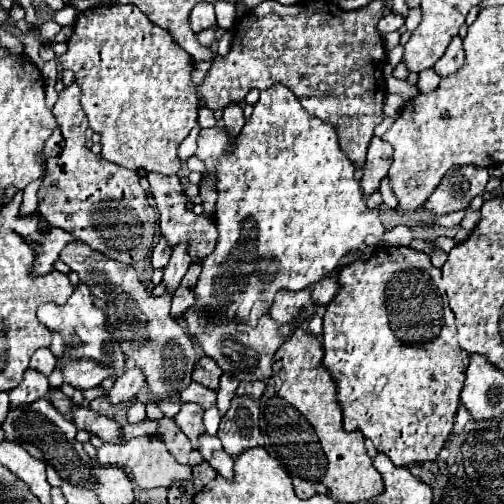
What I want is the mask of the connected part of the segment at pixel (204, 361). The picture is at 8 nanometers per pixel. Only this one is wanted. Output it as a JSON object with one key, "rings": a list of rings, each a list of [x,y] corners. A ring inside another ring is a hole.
{"rings":[[[204,355],[192,371],[192,381],[200,383],[204,387],[210,387],[210,389],[218,389],[218,377],[220,375],[222,375],[222,369],[218,369],[218,365],[214,365],[214,359]]]}

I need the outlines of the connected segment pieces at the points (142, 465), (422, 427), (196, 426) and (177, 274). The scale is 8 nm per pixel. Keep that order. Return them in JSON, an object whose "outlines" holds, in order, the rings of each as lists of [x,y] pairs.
{"outlines":[[[[156,435],[136,437],[136,439],[130,439],[126,443],[106,443],[98,449],[98,461],[100,461],[100,465],[112,465],[112,467],[126,469],[126,473],[132,477],[132,481],[142,489],[170,487],[174,481],[192,479],[190,465],[180,465],[174,459],[174,455],[166,449],[164,441]]],[[[378,247],[374,251],[374,255],[366,261],[354,261],[352,265],[344,267],[338,275],[338,283],[340,289],[334,295],[334,299],[326,305],[326,313],[324,313],[324,331],[322,331],[322,345],[324,345],[324,357],[322,357],[322,367],[332,375],[334,383],[336,383],[336,397],[344,415],[344,427],[346,431],[354,431],[360,429],[364,433],[366,439],[370,439],[374,443],[374,447],[388,455],[392,459],[394,465],[412,465],[412,463],[422,463],[422,461],[430,461],[436,459],[438,451],[442,449],[444,441],[448,439],[450,431],[452,431],[452,423],[454,423],[454,413],[458,409],[460,403],[460,391],[462,391],[462,373],[466,371],[468,359],[470,355],[466,351],[462,351],[462,347],[458,345],[456,339],[456,319],[454,313],[448,305],[448,295],[442,283],[442,273],[438,267],[434,267],[430,263],[430,257],[424,251],[414,251],[410,247]]],[[[182,403],[182,409],[174,417],[176,425],[188,435],[192,445],[198,445],[198,435],[204,433],[202,413],[204,413],[204,409],[198,403]]],[[[182,241],[172,247],[172,257],[164,269],[164,285],[168,291],[174,291],[180,285],[180,279],[188,271],[188,265],[192,263],[192,257],[188,253],[188,243]]]]}

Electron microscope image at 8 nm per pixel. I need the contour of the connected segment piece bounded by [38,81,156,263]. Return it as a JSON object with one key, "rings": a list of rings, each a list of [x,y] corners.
{"rings":[[[76,81],[66,85],[58,101],[52,109],[58,127],[54,133],[46,139],[44,155],[46,155],[46,177],[38,189],[38,213],[50,221],[50,225],[66,229],[76,239],[90,245],[94,251],[120,261],[120,263],[136,263],[142,261],[154,243],[154,231],[156,231],[156,213],[148,203],[148,195],[138,183],[138,173],[130,169],[122,169],[120,165],[114,165],[106,161],[102,155],[92,153],[86,147],[86,129],[88,121],[80,107],[80,87]]]}

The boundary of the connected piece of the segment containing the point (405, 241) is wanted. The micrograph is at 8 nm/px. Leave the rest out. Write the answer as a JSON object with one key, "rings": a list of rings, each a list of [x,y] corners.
{"rings":[[[398,225],[384,233],[386,245],[410,245],[410,241],[412,241],[412,227],[408,225]]]}

